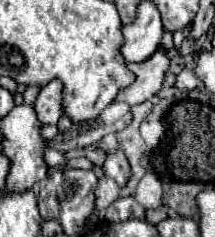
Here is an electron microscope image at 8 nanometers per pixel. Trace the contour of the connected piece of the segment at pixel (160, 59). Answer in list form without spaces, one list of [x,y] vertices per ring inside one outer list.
[[[158,47],[146,61],[140,63],[130,63],[130,71],[134,71],[136,81],[126,87],[116,101],[126,101],[128,105],[138,105],[142,101],[148,101],[152,95],[156,95],[162,89],[164,73],[170,67],[170,57],[168,53]]]

